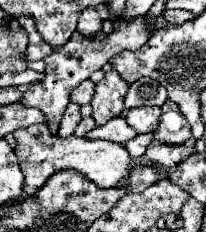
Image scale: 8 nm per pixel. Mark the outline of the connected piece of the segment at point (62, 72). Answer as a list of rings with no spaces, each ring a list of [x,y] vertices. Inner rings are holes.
[[[114,19],[114,31],[112,33],[96,33],[96,35],[80,35],[78,31],[72,35],[72,39],[54,49],[52,55],[48,55],[44,59],[46,63],[46,77],[44,81],[40,81],[38,85],[30,87],[24,97],[22,97],[22,105],[26,107],[36,107],[40,109],[44,115],[46,115],[46,125],[48,129],[52,131],[52,135],[58,135],[58,123],[70,103],[70,91],[80,85],[82,81],[86,81],[94,71],[102,69],[112,57],[116,57],[120,51],[124,49],[132,49],[136,51],[140,45],[144,45],[148,41],[148,35],[150,35],[150,29],[144,25],[144,19],[134,19],[134,21],[126,21],[126,19]]]

